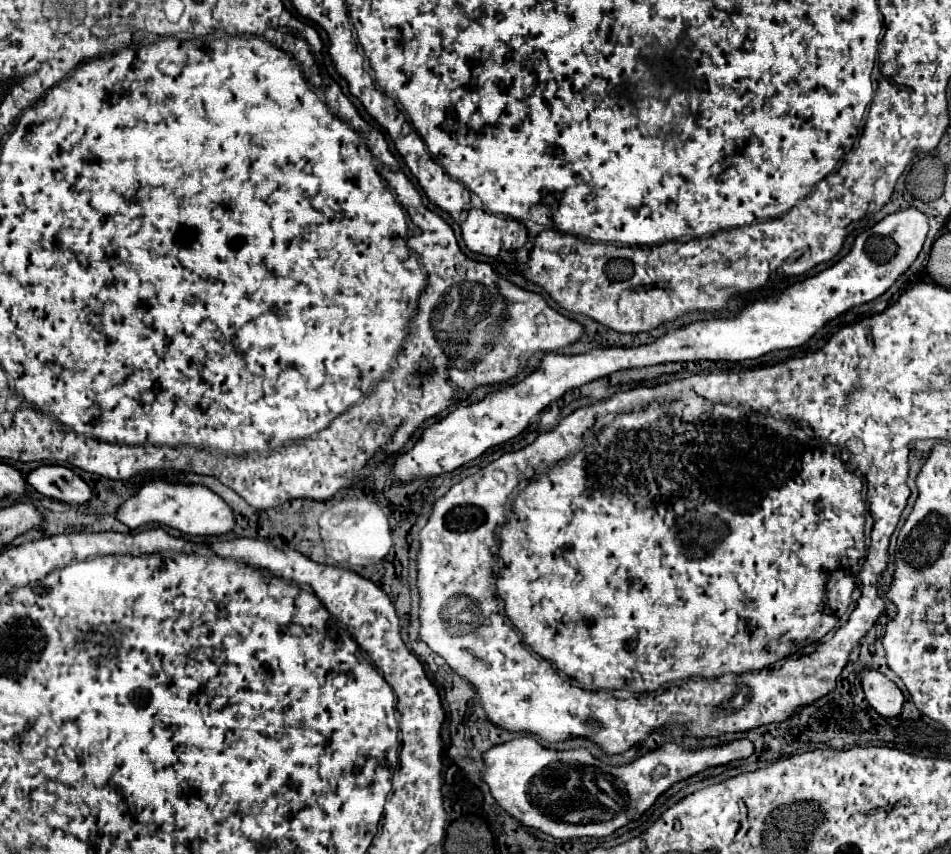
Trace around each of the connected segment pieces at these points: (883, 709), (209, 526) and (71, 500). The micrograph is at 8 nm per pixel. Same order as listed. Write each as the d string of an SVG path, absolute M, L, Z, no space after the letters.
M867 670L863 676L863 690L867 696L867 702L875 712L879 712L885 718L893 718L901 714L903 708L903 692L893 684L889 678L875 670Z
M163 480L143 484L129 500L119 506L115 516L131 530L155 522L161 526L175 528L189 536L221 536L233 530L235 526L231 508L209 488L199 484L171 484Z
M41 466L29 472L25 482L41 496L67 504L85 504L91 498L91 488L65 466Z

